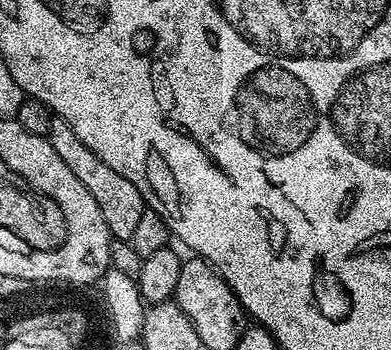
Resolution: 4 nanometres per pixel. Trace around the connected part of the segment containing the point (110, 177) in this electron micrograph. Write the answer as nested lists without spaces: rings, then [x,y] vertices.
[[[54,117],[48,137],[52,148],[56,148],[56,153],[60,155],[60,160],[68,164],[69,170],[76,175],[76,180],[80,180],[80,184],[84,184],[84,188],[92,192],[96,204],[100,204],[100,212],[104,215],[104,224],[108,224],[111,239],[130,239],[132,232],[136,232],[140,216],[144,216],[148,209],[145,200],[140,196],[140,188],[136,188],[132,180],[120,176],[116,168],[108,168],[108,164],[104,164],[104,160],[100,160],[100,156],[96,156],[96,152],[92,152],[92,148],[85,146],[80,136],[76,136],[76,132],[68,128],[63,118]]]

